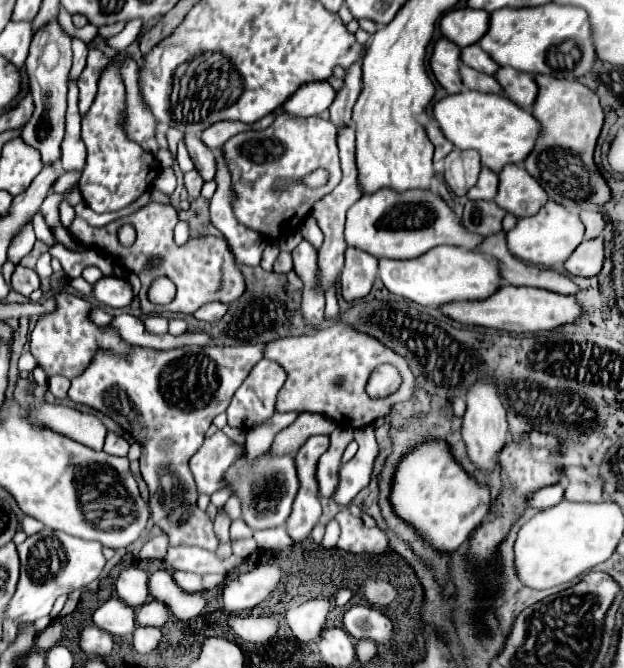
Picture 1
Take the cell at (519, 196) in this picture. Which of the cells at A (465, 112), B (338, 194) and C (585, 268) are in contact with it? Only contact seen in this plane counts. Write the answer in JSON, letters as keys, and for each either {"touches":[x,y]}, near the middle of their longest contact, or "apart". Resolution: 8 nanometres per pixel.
{"A":{"touches":[510,163]},"B":"apart","C":"apart"}

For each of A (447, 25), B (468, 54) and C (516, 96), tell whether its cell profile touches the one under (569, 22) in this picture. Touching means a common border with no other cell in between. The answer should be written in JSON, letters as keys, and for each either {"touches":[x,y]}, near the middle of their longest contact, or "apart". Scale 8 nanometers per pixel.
{"A":{"touches":[487,28]},"B":{"touches":[489,55]},"C":{"touches":[518,69]}}

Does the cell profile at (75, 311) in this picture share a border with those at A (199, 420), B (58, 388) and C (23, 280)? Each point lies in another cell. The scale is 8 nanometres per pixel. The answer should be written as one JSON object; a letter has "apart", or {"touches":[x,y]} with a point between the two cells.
{"A":{"touches":[95,356]},"B":{"touches":[62,376]},"C":"apart"}

